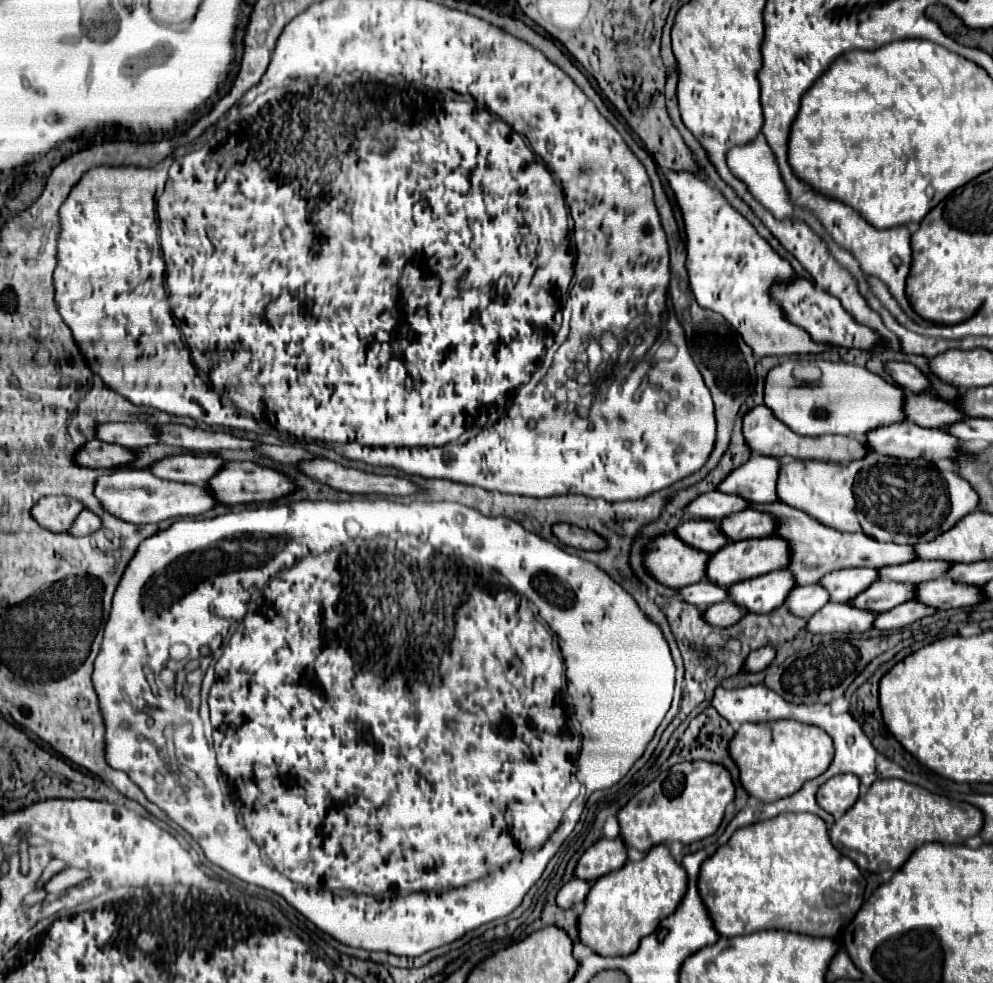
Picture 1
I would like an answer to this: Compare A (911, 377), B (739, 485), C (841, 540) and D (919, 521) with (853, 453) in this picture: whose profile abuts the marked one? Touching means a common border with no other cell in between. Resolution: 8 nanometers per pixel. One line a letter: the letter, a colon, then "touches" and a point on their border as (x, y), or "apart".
A: apart
B: touches (767, 454)
C: apart
D: touches (821, 460)

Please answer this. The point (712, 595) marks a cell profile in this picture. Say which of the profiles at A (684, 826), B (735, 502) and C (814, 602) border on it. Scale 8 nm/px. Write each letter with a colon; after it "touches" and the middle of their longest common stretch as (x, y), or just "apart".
A: apart
B: apart
C: apart

